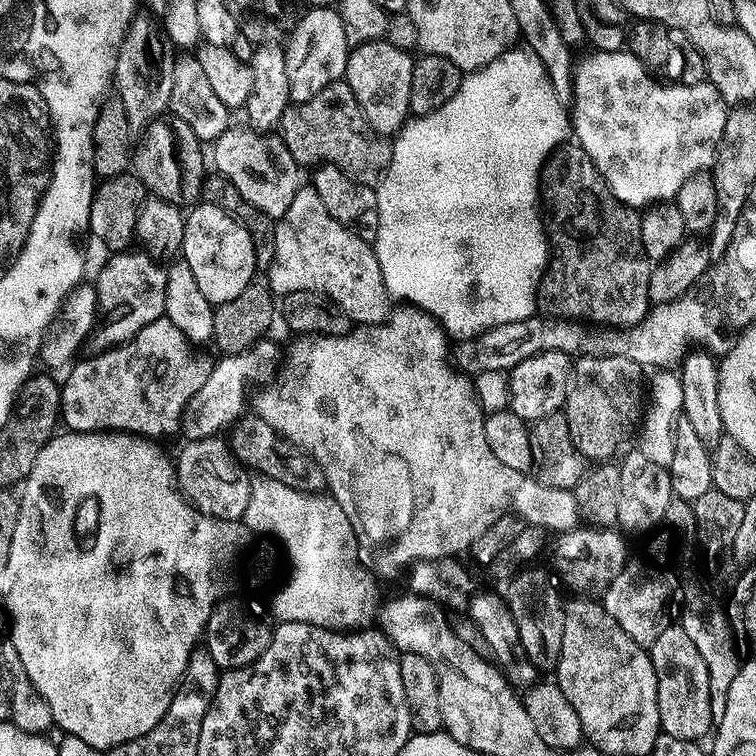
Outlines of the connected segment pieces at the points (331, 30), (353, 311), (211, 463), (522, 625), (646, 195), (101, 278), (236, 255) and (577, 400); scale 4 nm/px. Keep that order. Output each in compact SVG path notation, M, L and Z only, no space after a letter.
M312 8L292 28L284 44L288 98L291 103L301 104L326 86L337 83L346 70L350 45L346 38L346 26L339 11L332 8Z
M305 186L294 194L294 202L290 202L290 210L282 214L275 221L276 233L274 234L274 258L272 264L266 269L266 284L273 293L281 297L291 292L315 292L316 295L324 297L335 307L339 308L353 325L381 324L390 315L390 297L382 270L378 266L375 247L369 241L360 237L349 225L338 222L326 210L322 198L311 186Z
M207 436L201 440L190 440L183 445L180 457L174 460L176 482L180 491L196 505L199 512L223 520L240 520L250 502L253 481L243 463L237 460L229 441L220 436Z
M523 567L510 580L502 578L500 590L497 593L506 603L515 620L526 660L537 671L550 672L555 669L557 660L561 656L566 602L550 582L547 570L536 567Z
M592 50L589 53L589 56L575 61L572 73L570 124L574 129L575 143L590 154L598 174L622 203L640 210L657 202L671 201L692 174L711 169L730 111L729 105L725 104L715 85L707 82L659 84L652 77L655 75L630 51Z
M124 250L113 260L104 264L104 269L94 279L96 290L96 307L108 313L103 313L102 319L92 329L92 335L86 341L89 353L107 352L122 344L127 344L150 322L161 319L165 315L167 274L163 267L156 265L148 256L140 252Z
M207 202L197 203L184 217L182 235L182 259L189 264L199 289L213 306L230 302L230 298L238 298L238 294L253 283L255 276L252 275L258 272L254 242L244 223L232 213Z
M580 356L577 361L570 372L568 398L562 411L568 417L568 429L582 455L592 462L608 462L616 451L621 451L620 444L626 443L631 436L633 439L641 423L642 409L646 404L645 369L625 356Z

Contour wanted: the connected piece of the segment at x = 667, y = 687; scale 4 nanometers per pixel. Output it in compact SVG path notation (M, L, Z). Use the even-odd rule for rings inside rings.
M672 622L651 644L650 655L654 662L654 674L658 678L658 714L661 733L679 740L703 741L703 736L707 737L713 731L714 717L710 710L710 674L706 674L706 662L702 662L702 654L698 654L698 649L686 635L686 630L680 627L679 623Z

